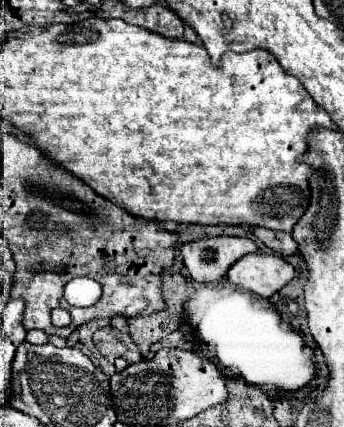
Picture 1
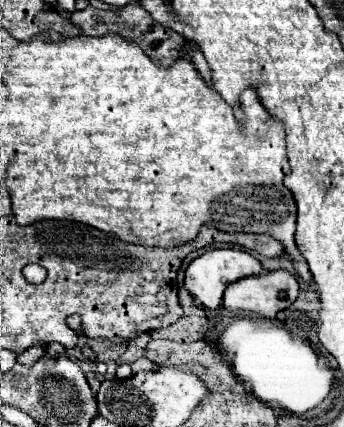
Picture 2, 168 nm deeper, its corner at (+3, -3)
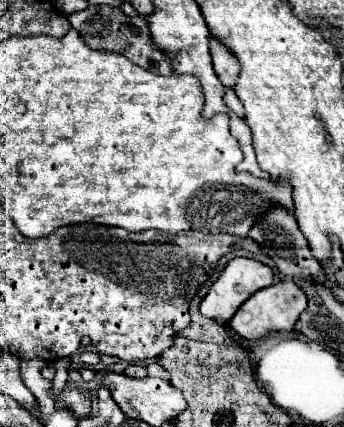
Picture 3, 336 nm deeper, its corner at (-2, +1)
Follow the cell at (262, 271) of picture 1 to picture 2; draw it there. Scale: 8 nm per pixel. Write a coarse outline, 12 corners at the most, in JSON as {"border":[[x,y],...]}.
{"border":[[286,270],[244,278],[224,292],[228,316],[276,318],[298,296]]}

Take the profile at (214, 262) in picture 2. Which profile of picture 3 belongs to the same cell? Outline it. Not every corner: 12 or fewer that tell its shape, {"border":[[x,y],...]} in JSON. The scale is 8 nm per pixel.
{"border":[[233,258],[201,300],[199,310],[227,324],[273,270]]}

